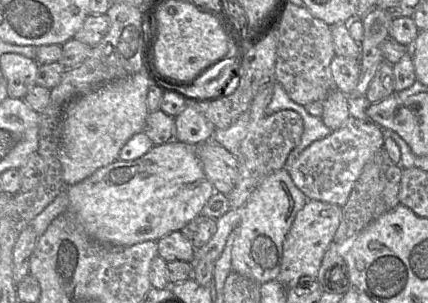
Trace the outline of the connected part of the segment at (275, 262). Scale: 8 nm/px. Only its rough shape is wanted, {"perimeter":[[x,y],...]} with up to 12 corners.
{"perimeter":[[289,172],[249,196],[232,271],[277,280],[283,243],[308,198]]}

